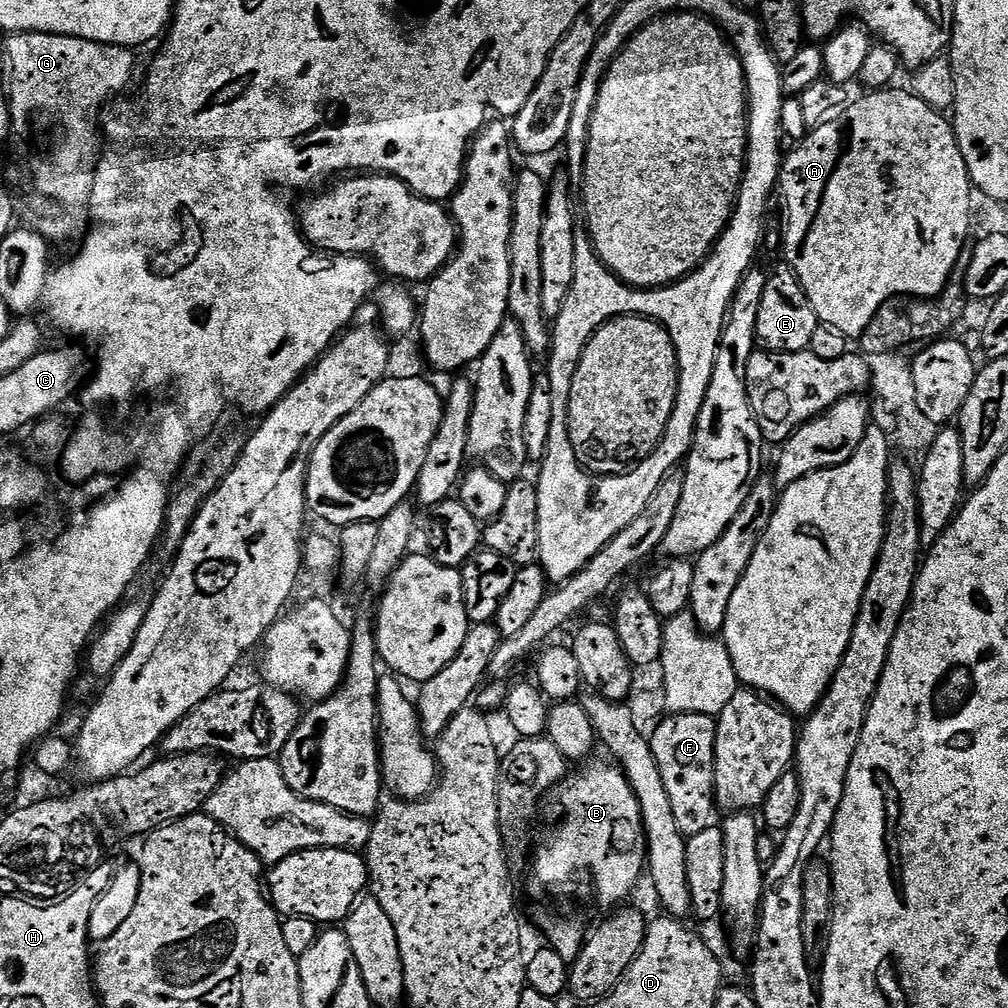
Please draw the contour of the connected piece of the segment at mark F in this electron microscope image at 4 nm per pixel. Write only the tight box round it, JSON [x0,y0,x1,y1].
[650,712,717,838]

